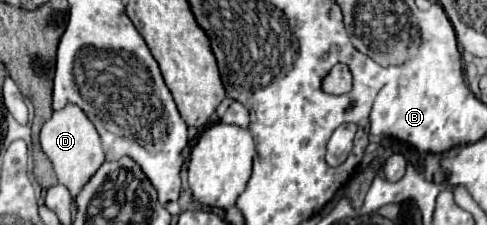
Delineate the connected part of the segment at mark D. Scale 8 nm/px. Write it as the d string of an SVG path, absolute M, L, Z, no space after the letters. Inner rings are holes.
M70 104L64 110L52 114L52 118L42 126L40 144L42 144L42 150L46 152L46 156L50 158L52 166L54 166L58 182L64 184L74 198L78 196L78 192L84 188L84 184L94 176L94 172L104 162L100 136L96 132L94 124L74 104Z

